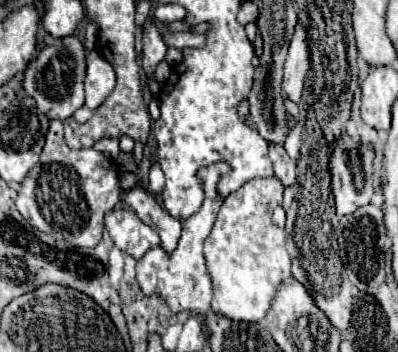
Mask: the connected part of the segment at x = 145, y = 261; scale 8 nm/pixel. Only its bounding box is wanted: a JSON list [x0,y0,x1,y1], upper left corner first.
[137,162,229,312]

